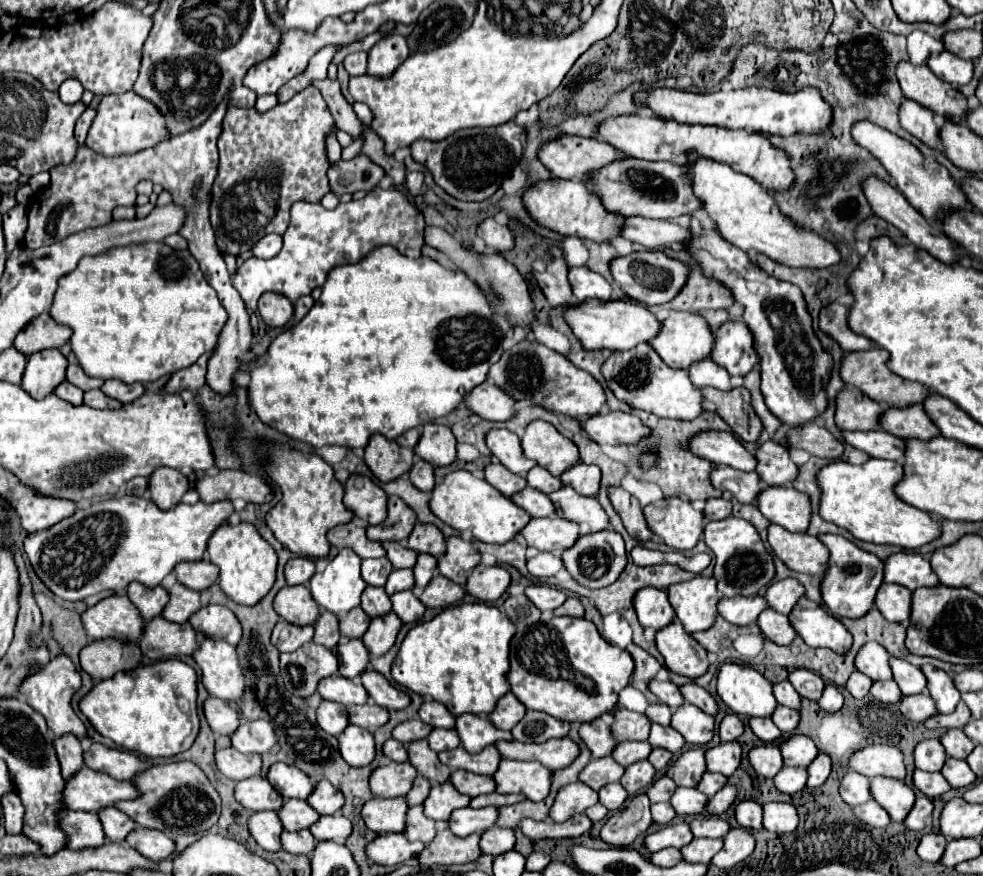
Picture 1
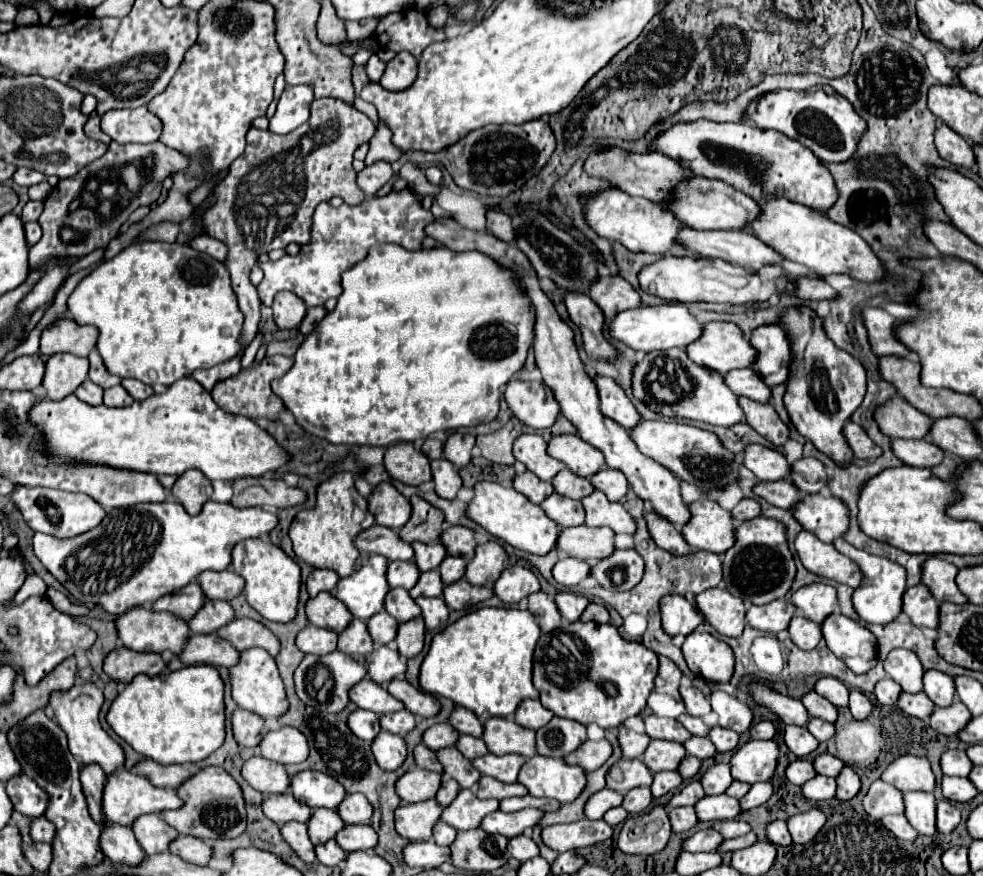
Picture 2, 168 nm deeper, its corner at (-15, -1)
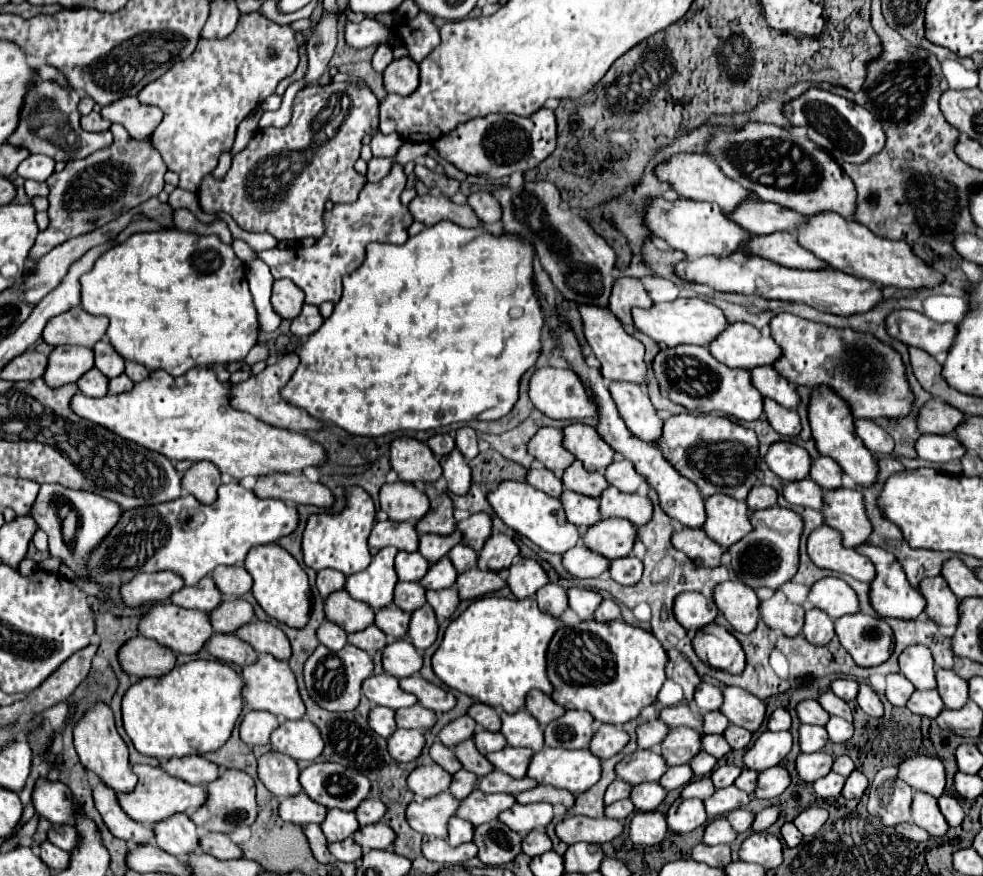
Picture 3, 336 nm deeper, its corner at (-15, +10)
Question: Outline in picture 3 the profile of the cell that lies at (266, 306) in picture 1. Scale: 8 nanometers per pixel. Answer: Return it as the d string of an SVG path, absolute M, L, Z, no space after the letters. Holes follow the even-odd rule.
M277 279L273 285L271 305L283 319L293 319L303 307L303 291L287 279Z

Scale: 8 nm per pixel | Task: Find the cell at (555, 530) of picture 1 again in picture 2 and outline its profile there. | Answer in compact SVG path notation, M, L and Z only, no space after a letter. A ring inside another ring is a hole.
M585 524L563 528L559 532L557 548L567 556L581 558L585 562L597 562L615 550L613 532L611 528L589 528Z

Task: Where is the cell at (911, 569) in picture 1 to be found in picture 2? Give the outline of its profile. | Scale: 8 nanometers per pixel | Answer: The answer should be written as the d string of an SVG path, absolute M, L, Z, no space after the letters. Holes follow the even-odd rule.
M933 556L921 568L921 584L925 584L929 588L929 592L935 596L935 600L939 600L939 602L947 600L947 602L955 602L955 604L965 604L967 598L955 584L957 570L959 570L957 566Z

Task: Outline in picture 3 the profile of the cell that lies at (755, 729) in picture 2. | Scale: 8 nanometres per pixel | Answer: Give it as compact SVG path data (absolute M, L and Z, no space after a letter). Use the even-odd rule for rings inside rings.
M775 709L769 719L771 731L789 731L791 729L791 715L785 709Z

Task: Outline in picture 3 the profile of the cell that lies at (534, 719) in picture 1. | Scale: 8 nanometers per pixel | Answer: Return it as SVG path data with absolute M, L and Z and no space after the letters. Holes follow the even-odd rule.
M567 711L559 721L551 721L545 731L545 747L585 749L593 739L593 717L587 711Z

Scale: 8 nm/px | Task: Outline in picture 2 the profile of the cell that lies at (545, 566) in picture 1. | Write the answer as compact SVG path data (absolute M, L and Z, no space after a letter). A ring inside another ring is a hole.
M565 558L553 566L553 578L563 586L577 586L589 574L589 564L579 558Z

